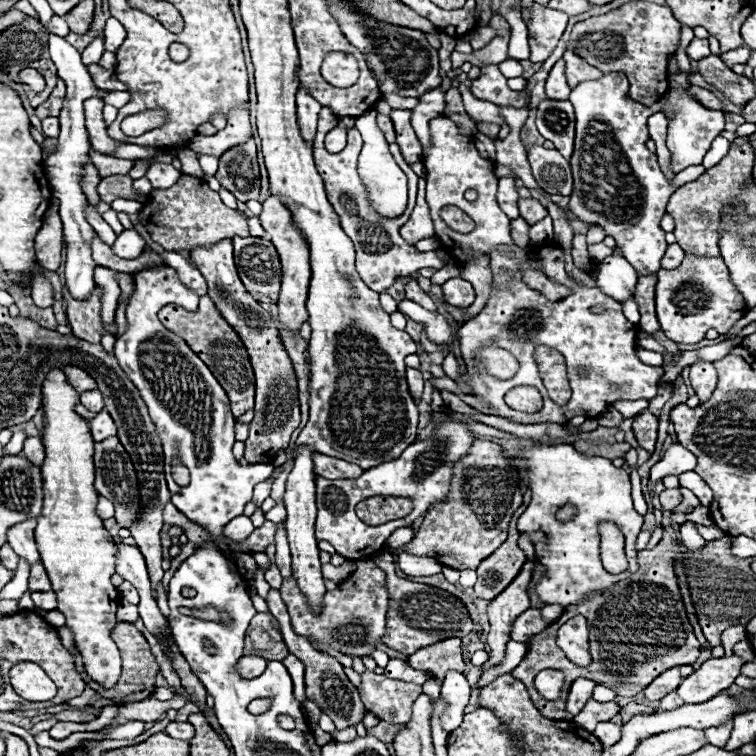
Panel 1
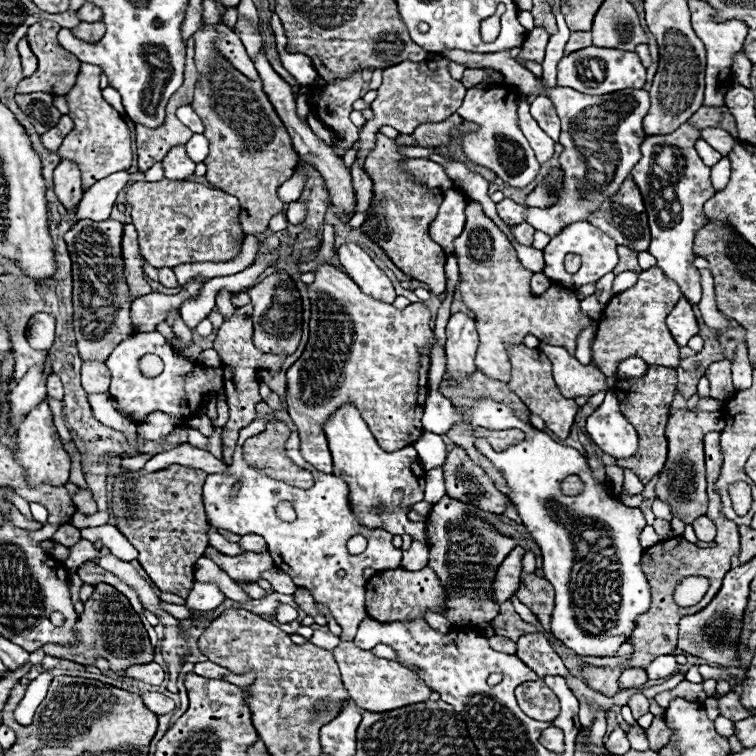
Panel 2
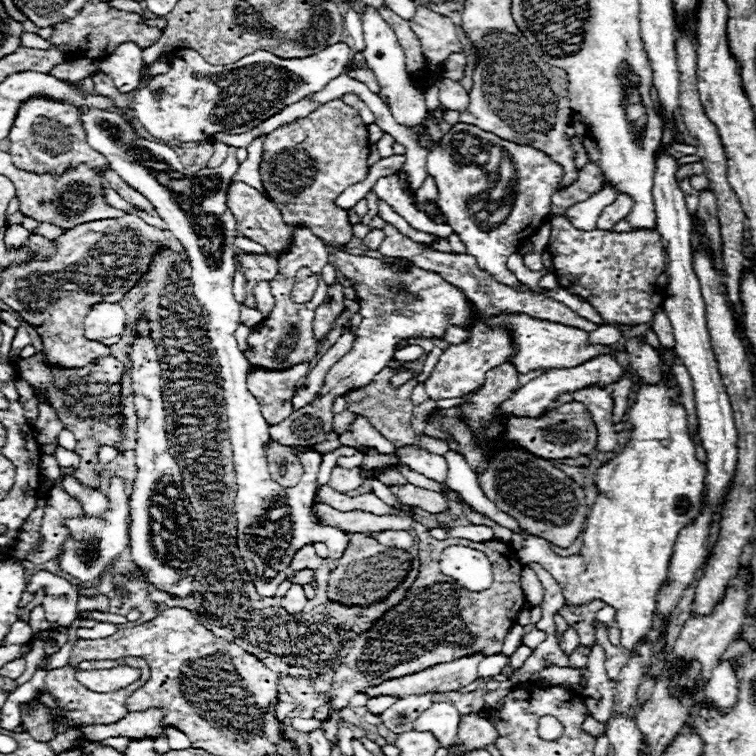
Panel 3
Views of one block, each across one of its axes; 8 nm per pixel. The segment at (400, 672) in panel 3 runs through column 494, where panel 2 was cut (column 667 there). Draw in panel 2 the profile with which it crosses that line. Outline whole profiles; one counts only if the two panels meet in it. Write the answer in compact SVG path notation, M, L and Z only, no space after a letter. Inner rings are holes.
M708 432L704 436L704 454L707 473L707 494L710 496L710 504L708 504L708 512L706 516L716 524L718 534L716 534L716 548L698 548L692 546L690 542L686 542L684 538L670 538L664 542L658 542L656 546L648 548L642 556L642 570L652 586L652 604L648 608L648 612L644 612L638 622L636 628L630 636L630 642L634 644L634 652L632 652L632 660L630 664L638 664L638 666L648 666L656 656L662 654L670 654L676 648L676 632L678 632L678 620L686 614L694 614L700 612L718 592L718 588L722 586L722 578L724 574L730 570L730 558L732 554L736 554L740 550L740 536L738 536L738 526L736 523L730 522L726 516L720 514L720 498L714 492L714 482L720 476L720 468L722 468L722 450L720 450L720 432ZM684 576L706 576L710 580L710 588L704 596L704 600L700 600L698 604L690 606L690 608L680 608L674 604L672 600L672 592L678 580L682 580Z

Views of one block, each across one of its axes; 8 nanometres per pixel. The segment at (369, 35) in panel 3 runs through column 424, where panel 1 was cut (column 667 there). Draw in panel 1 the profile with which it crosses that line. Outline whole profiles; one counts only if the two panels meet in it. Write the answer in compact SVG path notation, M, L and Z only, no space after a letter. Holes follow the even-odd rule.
M686 90L672 92L664 112L670 118L670 124L668 124L668 150L670 150L672 170L678 174L680 170L684 170L688 166L702 164L702 158L708 152L712 140L724 130L724 112L704 108L694 98L690 98L686 94Z

